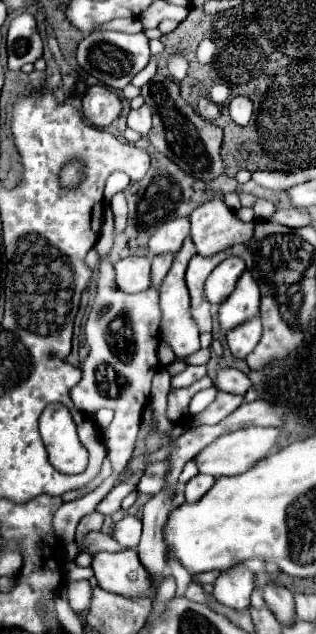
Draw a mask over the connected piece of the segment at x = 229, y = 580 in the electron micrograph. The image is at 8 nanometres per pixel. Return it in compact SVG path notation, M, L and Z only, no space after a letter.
M237 564L229 570L225 570L217 582L213 596L217 602L221 602L227 608L233 610L245 610L249 608L249 598L253 592L253 574L245 564Z

